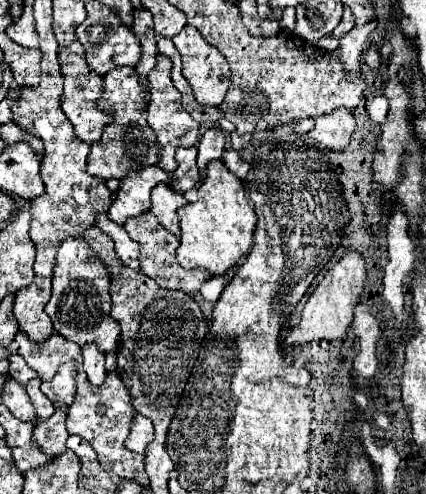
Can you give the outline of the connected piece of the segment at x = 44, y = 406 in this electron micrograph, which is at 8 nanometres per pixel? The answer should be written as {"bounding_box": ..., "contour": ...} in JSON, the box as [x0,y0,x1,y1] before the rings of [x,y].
{"bounding_box":[26,378,54,422],"contour":[[[40,378],[32,380],[26,384],[26,390],[28,390],[28,396],[30,396],[30,402],[36,410],[36,418],[34,422],[42,422],[42,420],[48,420],[52,414],[54,414],[54,406],[50,402],[50,398],[46,394],[42,394],[40,390]]]}

